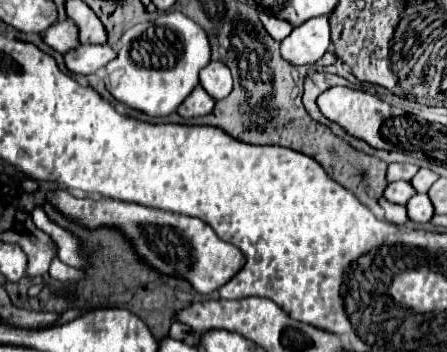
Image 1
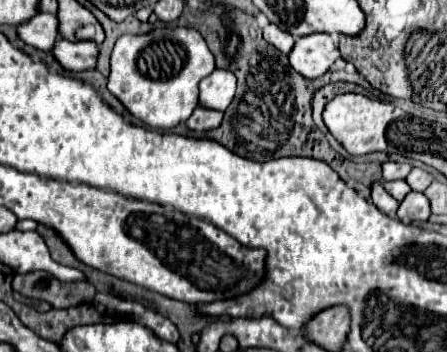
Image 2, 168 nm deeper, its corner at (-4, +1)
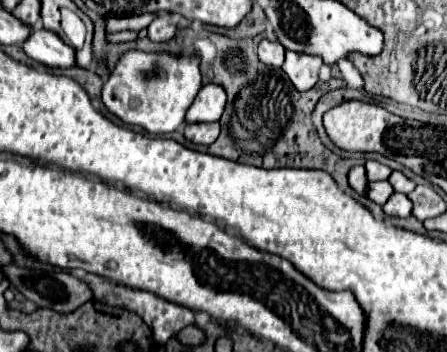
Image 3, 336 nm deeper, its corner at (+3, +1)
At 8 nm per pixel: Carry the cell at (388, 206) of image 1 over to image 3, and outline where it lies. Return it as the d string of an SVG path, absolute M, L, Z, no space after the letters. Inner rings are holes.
M356 165L356 167L352 167L352 169L348 171L348 183L350 183L350 187L352 187L356 193L360 193L360 195L366 193L368 179L366 179L366 171L364 171L362 165Z

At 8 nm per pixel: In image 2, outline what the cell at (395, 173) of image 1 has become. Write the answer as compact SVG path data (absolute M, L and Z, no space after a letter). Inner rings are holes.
M383 163L383 179L385 181L395 181L395 179L405 179L413 167L409 163Z

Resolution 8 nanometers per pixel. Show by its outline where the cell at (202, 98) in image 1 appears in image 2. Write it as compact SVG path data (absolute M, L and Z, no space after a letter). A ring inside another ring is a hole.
M197 107L191 113L191 119L187 119L187 127L195 131L207 131L219 127L221 119L223 119L221 111L209 111L207 107Z

